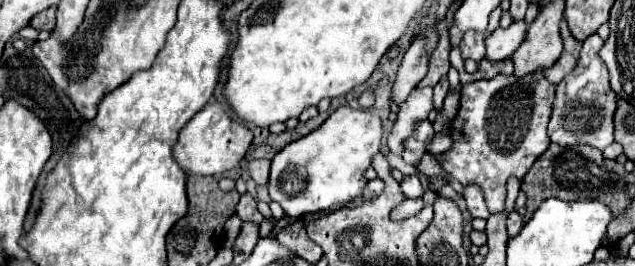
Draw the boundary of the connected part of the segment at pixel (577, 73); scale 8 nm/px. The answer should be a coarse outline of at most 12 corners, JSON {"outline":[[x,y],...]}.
{"outline":[[583,42],[573,72],[557,84],[549,118],[555,144],[605,150],[615,142],[617,94]]}

